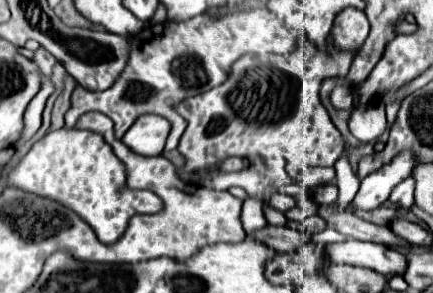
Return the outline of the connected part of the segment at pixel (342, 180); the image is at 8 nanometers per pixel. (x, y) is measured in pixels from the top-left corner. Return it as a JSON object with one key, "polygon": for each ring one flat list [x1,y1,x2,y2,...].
{"polygon":[[341,156,335,162,335,172,337,172,337,188,339,188,339,198,335,202,337,210,345,210,349,208,349,204,353,202,357,190,359,190,359,180,355,176,355,172,349,166,349,160,345,156]]}

